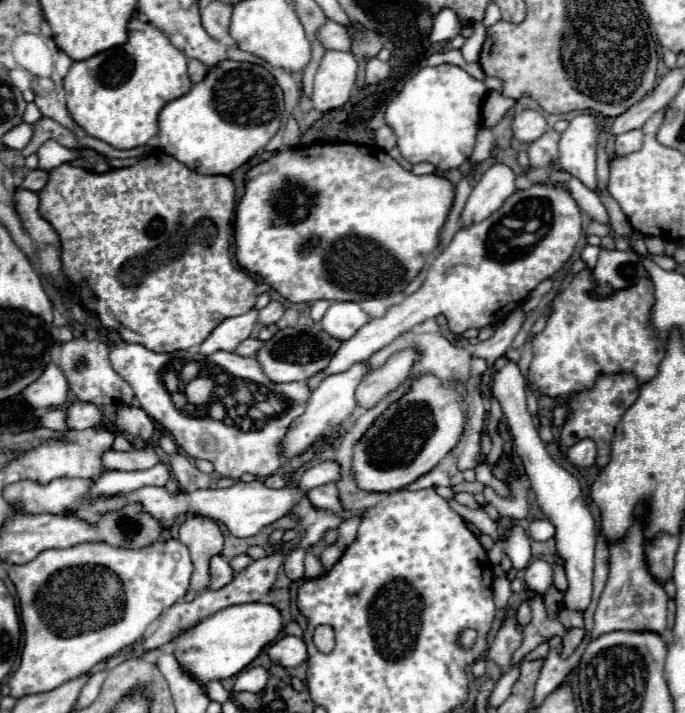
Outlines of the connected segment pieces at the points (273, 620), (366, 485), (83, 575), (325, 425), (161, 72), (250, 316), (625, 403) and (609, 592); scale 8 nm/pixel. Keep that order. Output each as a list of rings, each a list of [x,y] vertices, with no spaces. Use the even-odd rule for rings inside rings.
[[[253,602],[223,608],[221,612],[201,620],[193,628],[181,632],[175,638],[175,656],[181,666],[193,674],[197,682],[223,680],[243,672],[263,648],[273,644],[283,628],[283,618],[273,604]]]
[[[435,376],[413,380],[411,392],[395,402],[355,444],[353,474],[357,486],[371,492],[403,490],[451,452],[463,432],[463,424],[465,418],[455,390]]]
[[[175,538],[157,540],[141,550],[89,542],[65,550],[45,550],[27,564],[9,566],[25,630],[21,664],[9,680],[11,696],[53,690],[141,640],[163,608],[185,596],[191,572],[187,546]]]
[[[357,362],[353,364],[349,370],[339,372],[339,374],[331,374],[327,376],[311,394],[309,402],[307,402],[307,410],[303,416],[295,418],[287,436],[285,436],[285,458],[289,460],[289,456],[297,456],[297,452],[301,452],[301,448],[309,448],[309,444],[313,444],[313,440],[317,440],[317,436],[321,436],[321,432],[329,432],[329,428],[339,426],[343,420],[349,418],[349,414],[355,410],[357,402],[355,402],[355,388],[357,384],[363,380],[363,376],[369,372],[369,364],[367,362]]]
[[[141,20],[129,22],[129,40],[123,46],[73,62],[63,82],[67,108],[75,124],[89,136],[119,150],[145,146],[157,134],[157,114],[161,108],[191,90],[185,54],[161,30]]]
[[[249,310],[247,314],[235,316],[235,318],[227,318],[223,320],[209,336],[207,340],[199,346],[199,352],[209,356],[217,350],[225,350],[225,352],[233,352],[243,340],[247,340],[255,328],[257,322],[257,310]]]
[[[617,374],[617,376],[601,376],[597,384],[591,390],[579,392],[571,396],[571,418],[565,422],[561,430],[561,450],[571,448],[583,438],[593,438],[597,442],[599,454],[597,454],[597,466],[605,466],[605,460],[609,460],[609,444],[615,432],[617,422],[621,420],[623,412],[637,400],[639,396],[639,384],[635,376],[629,374]]]
[[[647,502],[637,504],[635,508],[635,522],[627,530],[627,534],[615,542],[611,542],[609,548],[609,562],[611,572],[607,586],[601,594],[601,600],[597,604],[595,612],[595,626],[591,630],[591,638],[599,638],[601,634],[615,632],[615,630],[649,630],[661,634],[665,630],[665,618],[667,618],[667,594],[663,586],[655,580],[655,576],[649,572],[647,556],[645,556],[645,526],[647,526]]]

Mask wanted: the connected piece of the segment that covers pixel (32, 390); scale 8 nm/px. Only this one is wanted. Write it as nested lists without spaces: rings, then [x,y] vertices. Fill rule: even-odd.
[[[51,362],[45,368],[45,372],[21,392],[21,396],[33,410],[37,410],[37,408],[61,406],[67,400],[67,390],[69,386],[63,372],[59,370],[59,366]]]

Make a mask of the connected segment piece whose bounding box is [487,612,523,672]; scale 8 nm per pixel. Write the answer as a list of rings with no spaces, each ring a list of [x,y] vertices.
[[[509,612],[507,618],[505,618],[505,622],[503,622],[503,626],[501,626],[501,630],[499,630],[499,634],[495,636],[495,640],[493,640],[487,656],[503,672],[507,672],[507,670],[511,670],[509,660],[511,660],[513,652],[521,646],[521,642],[523,642],[523,636],[521,636],[521,628],[519,628],[519,624],[515,620],[515,612]]]

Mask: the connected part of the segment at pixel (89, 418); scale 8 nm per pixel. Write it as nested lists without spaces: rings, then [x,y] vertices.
[[[73,402],[71,406],[65,408],[65,422],[73,430],[99,426],[99,424],[103,424],[103,412],[95,404]]]

